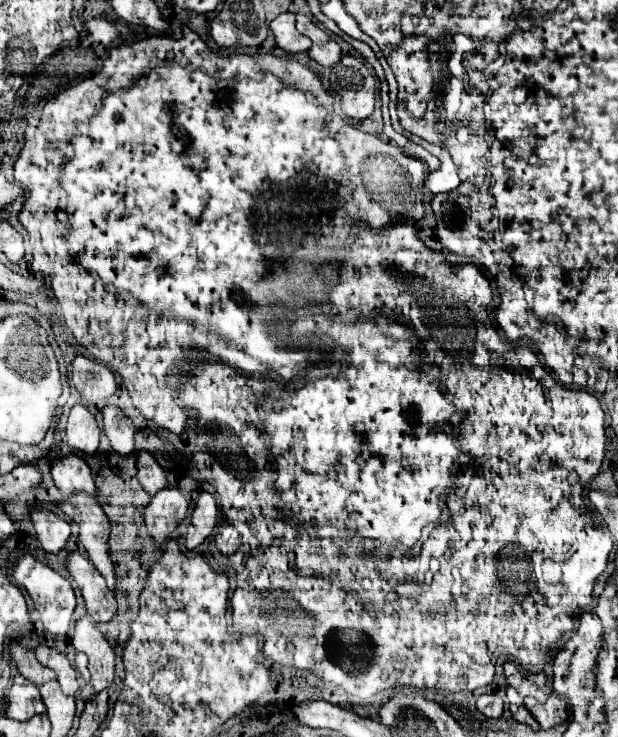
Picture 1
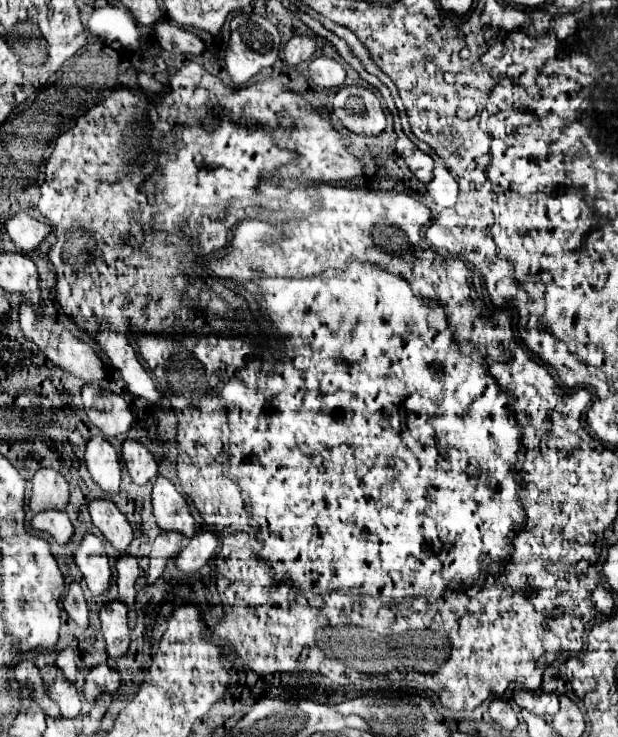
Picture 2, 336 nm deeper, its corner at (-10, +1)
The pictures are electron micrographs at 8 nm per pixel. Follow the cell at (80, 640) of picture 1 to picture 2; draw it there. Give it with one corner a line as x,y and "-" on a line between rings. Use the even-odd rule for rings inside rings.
106,663
96,665
88,671
86,683
84,683
84,695
86,699
96,699
102,693
116,693
120,687
120,673

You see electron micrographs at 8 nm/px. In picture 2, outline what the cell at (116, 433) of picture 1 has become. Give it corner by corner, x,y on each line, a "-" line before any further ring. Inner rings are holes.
126,439
122,443
122,459
128,467
128,473
134,483
144,485
158,475
158,463
154,455
138,441

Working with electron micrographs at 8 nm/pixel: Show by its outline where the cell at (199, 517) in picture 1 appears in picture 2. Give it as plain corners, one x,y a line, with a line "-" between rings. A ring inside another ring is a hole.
200,531
192,539
188,539
188,545
176,555
176,567
184,573
196,573
200,567
208,563
216,547
218,547
216,533

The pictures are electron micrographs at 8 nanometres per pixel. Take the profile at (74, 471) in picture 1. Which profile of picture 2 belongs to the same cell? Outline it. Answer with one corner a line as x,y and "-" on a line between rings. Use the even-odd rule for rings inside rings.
90,499
88,511
94,527
100,529
104,539
110,541
114,549
126,551
132,541
132,527
120,509
110,499

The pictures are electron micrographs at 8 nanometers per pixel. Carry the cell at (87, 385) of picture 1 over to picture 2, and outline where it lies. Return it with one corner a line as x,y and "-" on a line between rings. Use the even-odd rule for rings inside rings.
114,399
114,407
110,411
90,411
90,421
102,431
104,437
116,437
130,429
134,415
130,413
130,405
126,399

